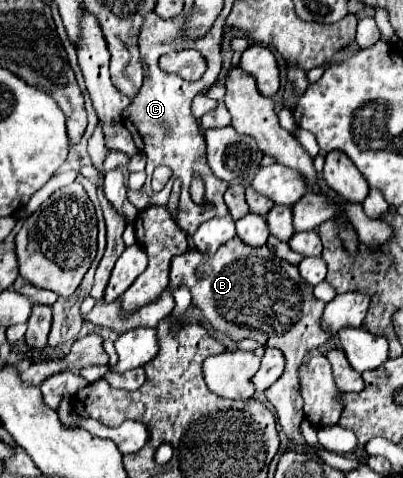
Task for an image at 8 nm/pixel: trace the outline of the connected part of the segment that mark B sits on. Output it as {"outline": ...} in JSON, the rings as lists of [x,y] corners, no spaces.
{"outline":[[[234,237],[226,245],[222,245],[214,255],[212,253],[200,253],[200,251],[186,251],[186,253],[172,259],[170,285],[156,303],[148,303],[146,307],[132,313],[130,317],[124,317],[122,311],[120,311],[120,301],[114,301],[114,303],[100,301],[82,319],[90,321],[98,327],[112,327],[114,331],[122,331],[122,333],[130,331],[134,327],[140,327],[140,325],[142,327],[156,327],[164,317],[170,315],[170,309],[172,309],[172,303],[174,303],[172,301],[172,289],[178,287],[180,283],[190,287],[192,303],[202,309],[202,313],[206,315],[206,319],[212,323],[212,327],[216,331],[226,333],[236,341],[256,339],[258,343],[264,343],[268,347],[276,347],[284,353],[284,357],[286,357],[284,375],[266,391],[266,399],[274,405],[274,409],[278,413],[278,419],[280,419],[280,425],[282,425],[282,431],[288,435],[288,439],[292,443],[304,443],[304,437],[298,431],[298,425],[304,419],[302,397],[300,397],[300,389],[298,389],[298,365],[302,365],[302,361],[304,361],[304,357],[308,355],[310,349],[316,349],[316,347],[324,345],[328,339],[332,339],[332,333],[322,327],[322,311],[324,311],[326,305],[312,295],[312,285],[308,285],[300,277],[298,267],[294,267],[292,263],[276,257],[266,245],[264,247],[252,247],[252,245],[246,245],[240,237]]]}

